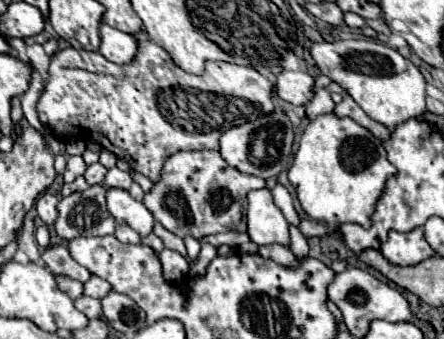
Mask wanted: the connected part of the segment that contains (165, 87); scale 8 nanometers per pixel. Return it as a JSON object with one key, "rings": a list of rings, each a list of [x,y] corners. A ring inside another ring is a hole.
{"rings":[[[140,41],[138,43],[138,53],[134,57],[132,63],[126,63],[126,65],[116,65],[116,63],[110,63],[108,59],[104,59],[100,53],[92,53],[92,51],[84,51],[84,49],[74,49],[74,47],[66,47],[62,51],[56,51],[52,55],[52,61],[50,61],[50,67],[48,67],[48,85],[44,89],[44,93],[40,95],[38,103],[36,103],[36,113],[38,113],[38,119],[44,127],[48,127],[52,131],[54,137],[58,137],[60,141],[76,141],[78,137],[82,137],[84,141],[96,141],[100,143],[104,149],[112,151],[116,157],[124,159],[130,163],[130,167],[142,175],[146,175],[148,179],[152,179],[154,183],[160,179],[160,171],[162,171],[162,163],[166,161],[166,157],[170,157],[172,153],[176,151],[188,151],[188,149],[218,149],[218,139],[222,133],[226,133],[230,127],[238,127],[242,123],[248,123],[252,117],[258,119],[262,115],[270,115],[276,111],[276,105],[272,103],[272,93],[274,93],[274,85],[264,77],[260,75],[254,67],[242,67],[242,65],[234,65],[234,63],[224,63],[224,61],[208,61],[206,63],[206,71],[204,75],[190,75],[186,71],[182,71],[174,61],[172,57],[156,43],[152,41]],[[232,97],[238,97],[238,99],[246,99],[250,101],[252,105],[230,105],[230,99]]]}

